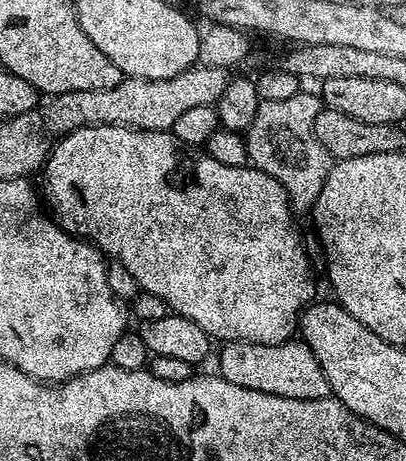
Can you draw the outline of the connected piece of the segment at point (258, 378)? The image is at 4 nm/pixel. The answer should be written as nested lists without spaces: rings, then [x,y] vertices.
[[[302,340],[282,342],[276,346],[252,342],[229,342],[219,354],[217,373],[229,384],[269,392],[273,396],[289,396],[301,400],[317,400],[331,394],[331,385],[313,352]]]

